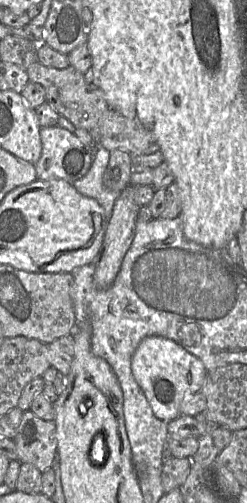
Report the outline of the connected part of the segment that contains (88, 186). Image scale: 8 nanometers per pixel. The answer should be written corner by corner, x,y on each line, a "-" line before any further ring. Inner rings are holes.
98,146
87,174
72,185
82,195
95,199
103,208
107,223
120,193
108,190
103,184
103,175
109,164
110,151

